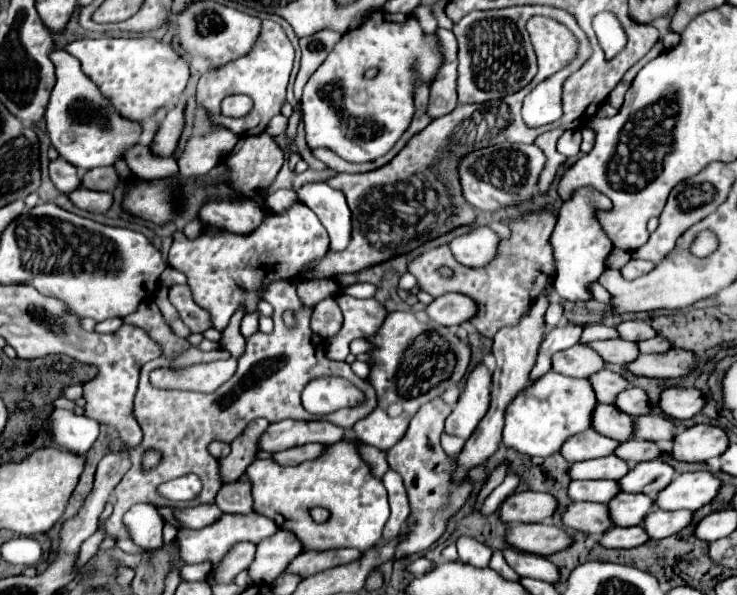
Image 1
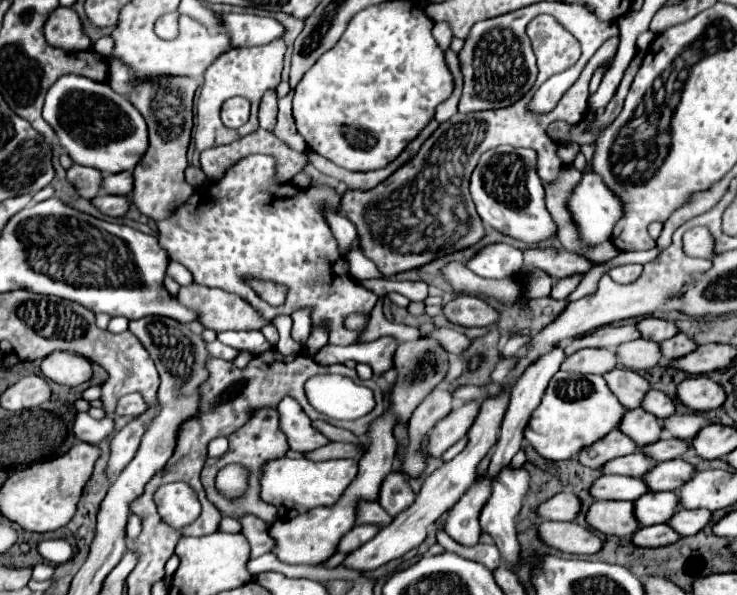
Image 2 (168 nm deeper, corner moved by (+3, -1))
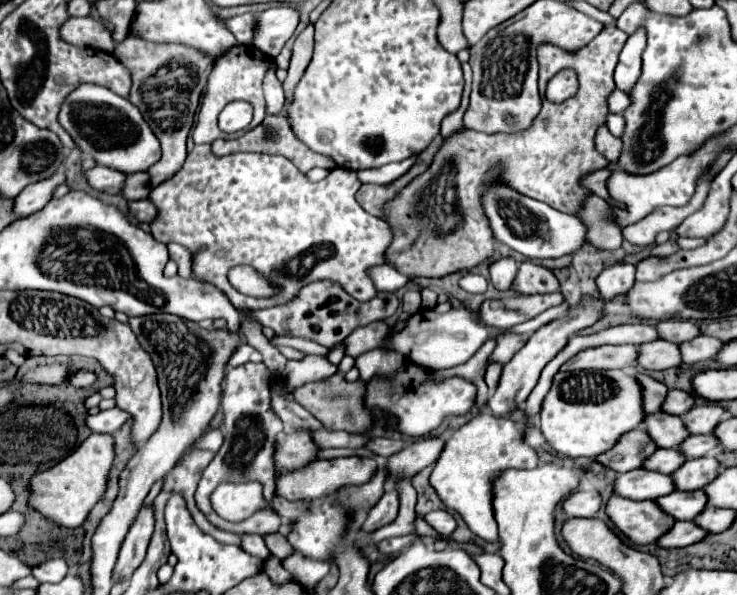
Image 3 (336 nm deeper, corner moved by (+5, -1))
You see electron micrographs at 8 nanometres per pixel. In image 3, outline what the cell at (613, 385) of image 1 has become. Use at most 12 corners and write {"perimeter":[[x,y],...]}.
{"perimeter":[[637,376],[643,408],[659,412],[669,388],[651,376]]}

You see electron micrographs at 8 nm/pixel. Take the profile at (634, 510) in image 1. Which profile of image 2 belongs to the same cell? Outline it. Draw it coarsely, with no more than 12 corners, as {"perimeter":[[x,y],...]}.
{"perimeter":[[647,492],[633,504],[641,526],[667,522],[679,500],[675,492]]}

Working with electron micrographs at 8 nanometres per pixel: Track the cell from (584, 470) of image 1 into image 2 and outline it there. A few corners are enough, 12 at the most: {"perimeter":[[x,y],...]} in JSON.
{"perimeter":[[641,452],[609,460],[603,474],[643,476],[651,460]]}

